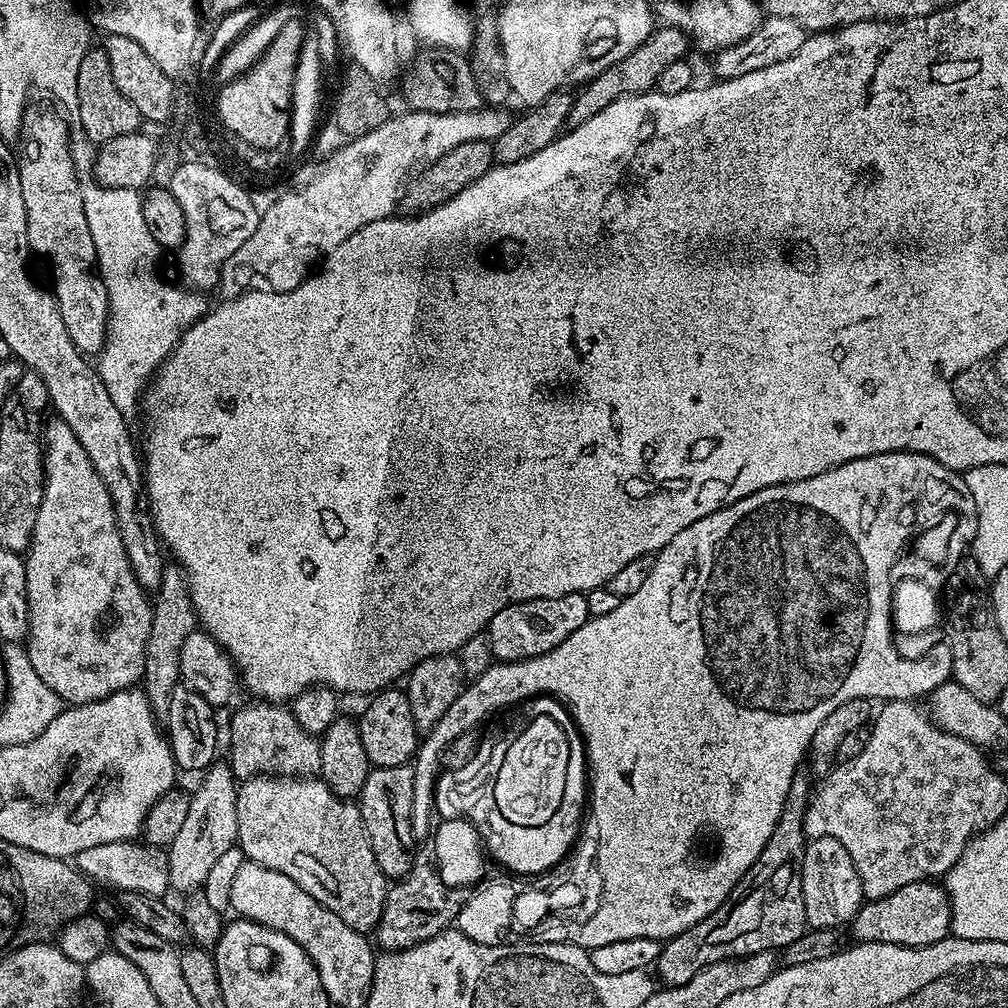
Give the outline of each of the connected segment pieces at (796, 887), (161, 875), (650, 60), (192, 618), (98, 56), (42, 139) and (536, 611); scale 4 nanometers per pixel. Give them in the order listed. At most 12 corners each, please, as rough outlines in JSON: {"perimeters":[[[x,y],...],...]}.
{"perimeters":[[[813,777],[790,782],[754,866],[661,947],[661,985],[805,933],[800,867]],[[119,840],[74,857],[81,877],[158,897],[169,891],[168,853]],[[660,26],[575,93],[569,129],[610,102],[657,87],[685,59],[682,30]],[[165,567],[154,594],[142,691],[167,713],[180,647],[197,631],[188,581]],[[103,47],[78,66],[80,126],[96,146],[141,131]],[[24,113],[28,251],[78,351],[108,338],[65,117]],[[582,592],[507,604],[488,623],[497,661],[554,650],[589,618]]]}

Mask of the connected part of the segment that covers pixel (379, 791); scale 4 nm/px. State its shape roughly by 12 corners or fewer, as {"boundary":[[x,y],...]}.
{"boundary":[[373,767],[358,797],[378,866],[412,869],[414,770]]}

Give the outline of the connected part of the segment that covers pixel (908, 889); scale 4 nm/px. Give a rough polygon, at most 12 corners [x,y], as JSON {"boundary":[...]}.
{"boundary":[[943,883],[860,905],[852,940],[925,948],[952,931]]}

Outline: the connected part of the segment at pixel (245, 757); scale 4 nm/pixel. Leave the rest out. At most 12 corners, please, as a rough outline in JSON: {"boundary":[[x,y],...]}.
{"boundary":[[280,702],[238,709],[226,763],[251,776],[315,777],[319,739]]}

